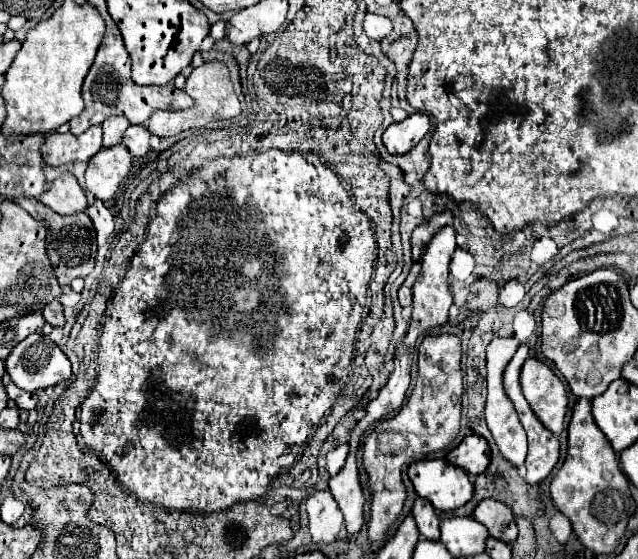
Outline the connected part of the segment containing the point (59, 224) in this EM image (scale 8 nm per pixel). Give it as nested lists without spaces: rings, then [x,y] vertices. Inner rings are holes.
[[[21,198],[19,204],[31,216],[35,216],[37,220],[41,220],[47,226],[47,256],[53,264],[55,276],[57,276],[61,286],[67,286],[73,278],[87,276],[87,274],[93,272],[97,242],[95,242],[95,236],[93,236],[93,222],[85,212],[77,212],[77,214],[71,214],[71,216],[61,216],[61,214],[53,212],[51,208],[47,208],[45,204],[41,204],[39,200],[31,200],[31,198]]]

